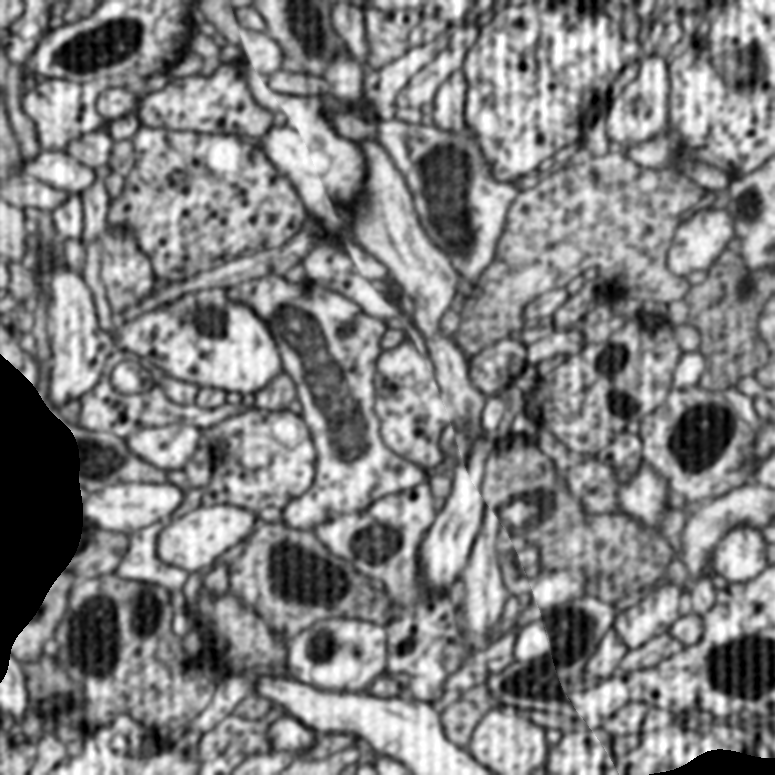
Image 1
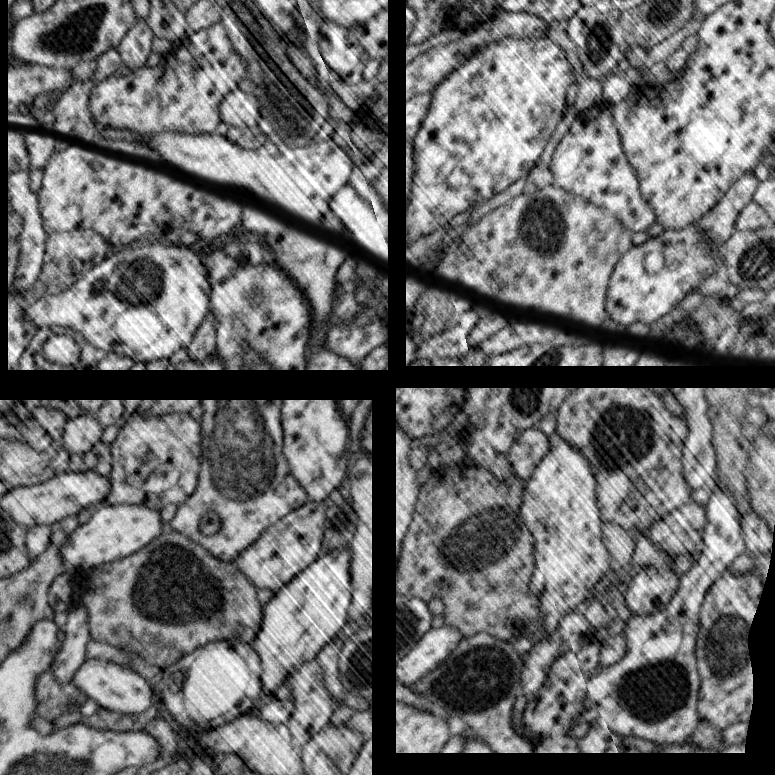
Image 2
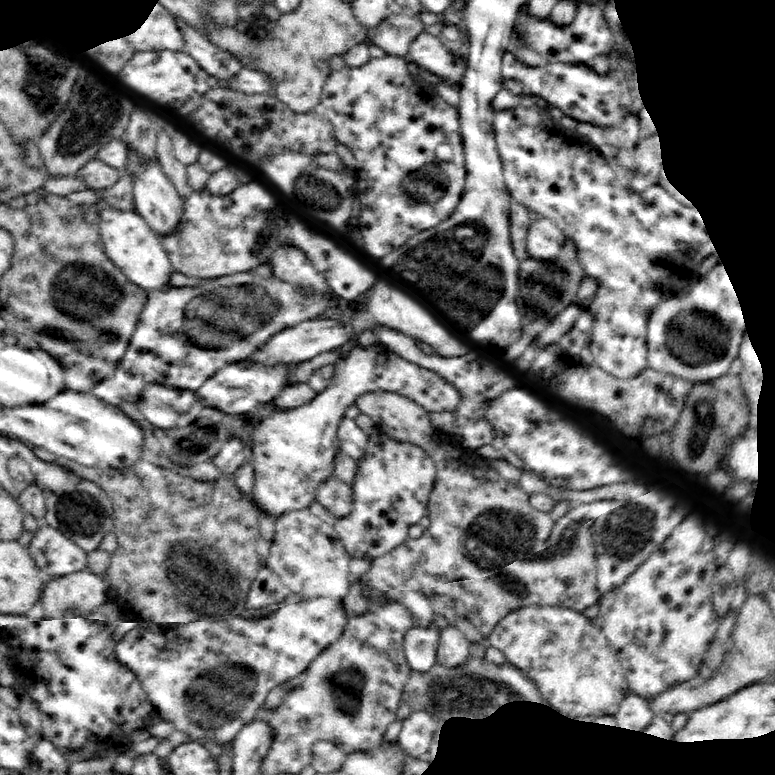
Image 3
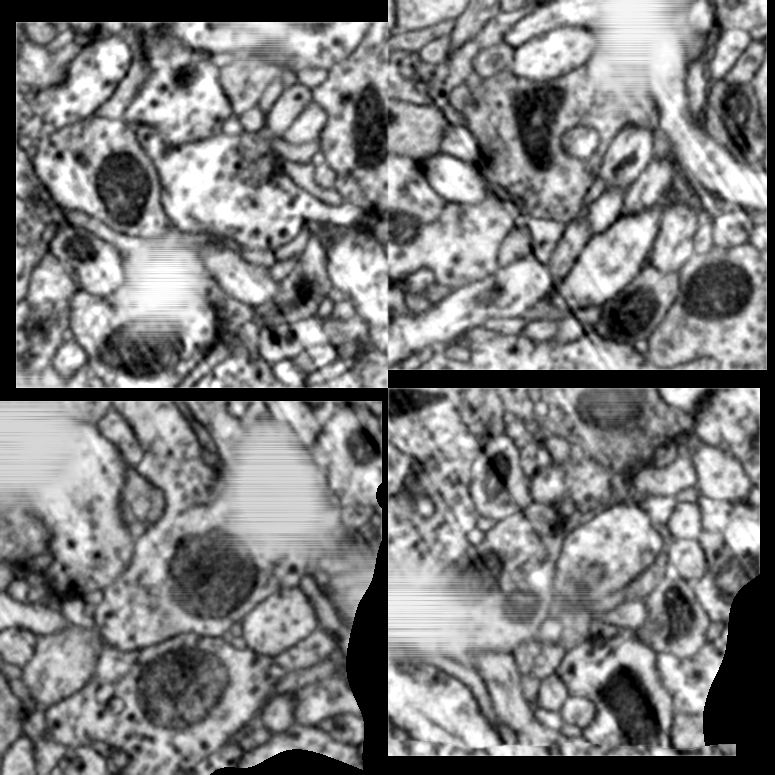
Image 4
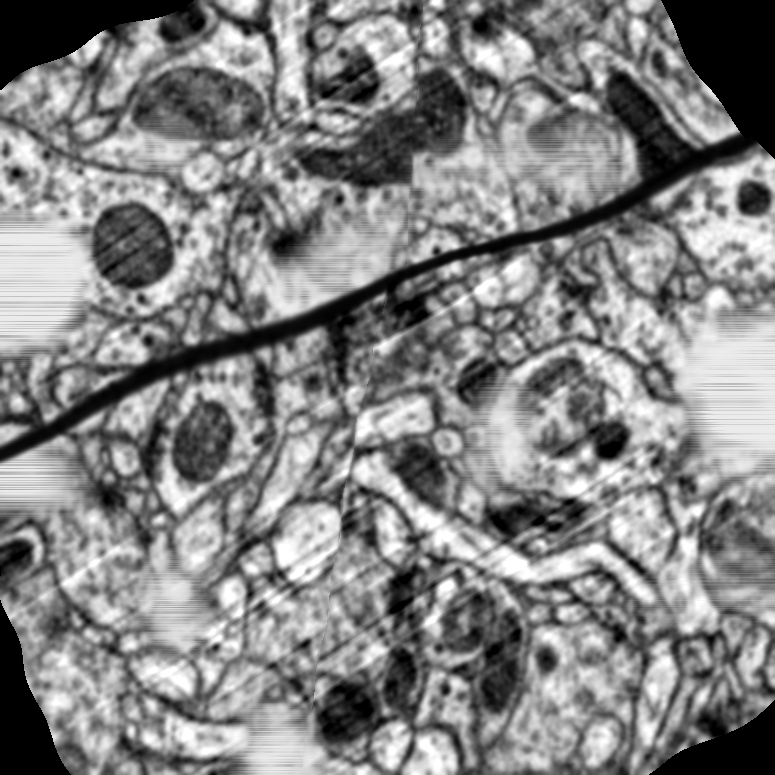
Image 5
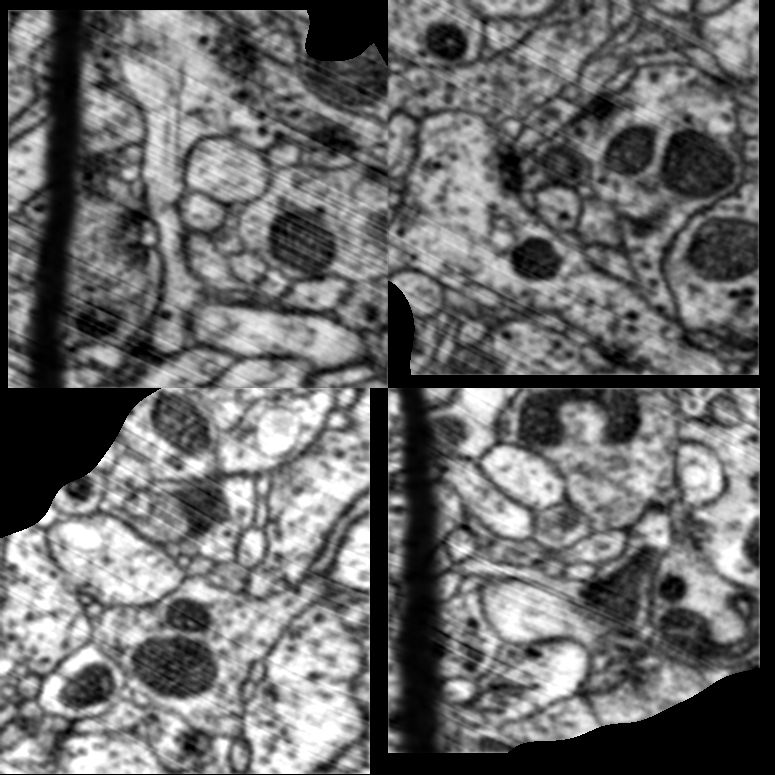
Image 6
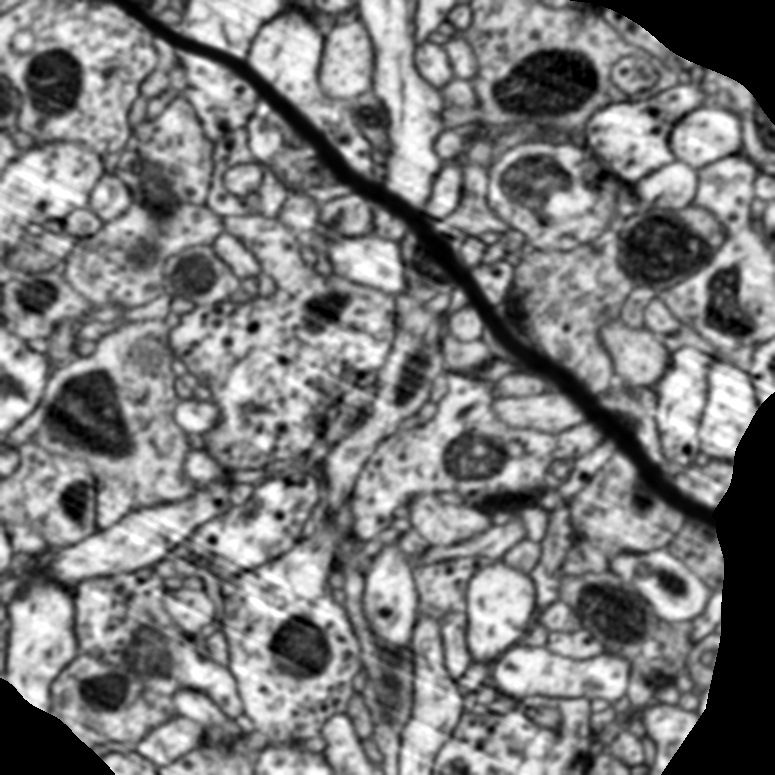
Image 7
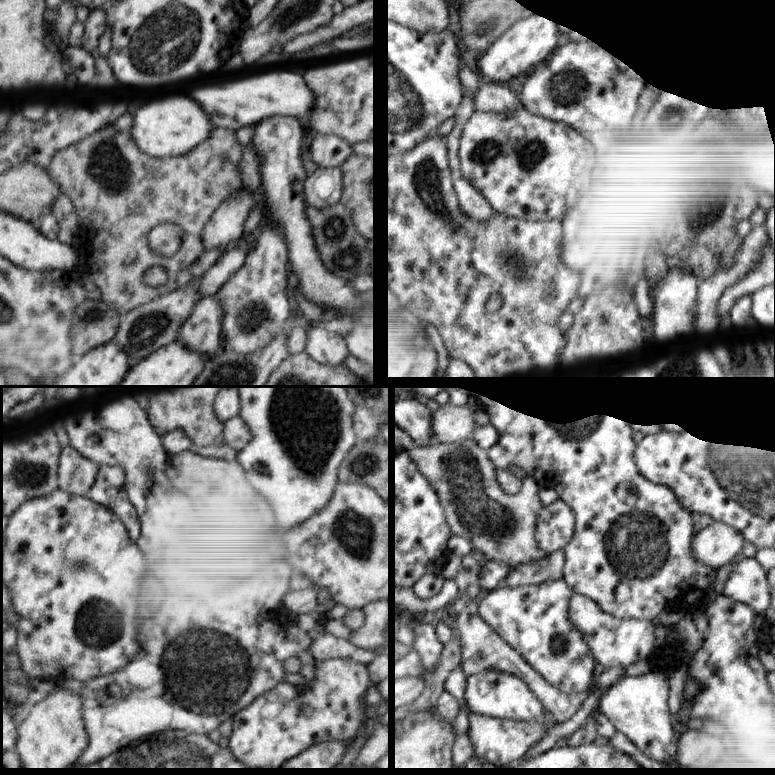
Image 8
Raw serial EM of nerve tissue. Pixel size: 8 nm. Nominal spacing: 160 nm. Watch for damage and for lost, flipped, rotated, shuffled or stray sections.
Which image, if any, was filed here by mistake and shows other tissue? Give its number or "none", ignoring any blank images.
none

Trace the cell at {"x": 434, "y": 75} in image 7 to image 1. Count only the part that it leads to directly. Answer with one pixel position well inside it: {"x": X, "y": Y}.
{"x": 546, "y": 591}

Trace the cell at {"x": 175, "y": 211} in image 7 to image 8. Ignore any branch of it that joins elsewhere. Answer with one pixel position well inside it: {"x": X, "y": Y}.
{"x": 187, "y": 402}

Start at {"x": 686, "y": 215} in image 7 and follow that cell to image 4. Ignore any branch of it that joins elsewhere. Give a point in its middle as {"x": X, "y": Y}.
{"x": 519, "y": 244}

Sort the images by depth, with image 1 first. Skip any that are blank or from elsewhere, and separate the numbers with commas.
1, 2, 3, 6, 4, 8, 5, 7

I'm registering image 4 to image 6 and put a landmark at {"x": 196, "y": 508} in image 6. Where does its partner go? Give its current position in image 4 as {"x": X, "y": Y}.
{"x": 610, "y": 670}

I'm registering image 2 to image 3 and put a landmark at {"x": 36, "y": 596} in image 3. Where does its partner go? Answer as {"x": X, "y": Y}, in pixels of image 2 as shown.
{"x": 451, "y": 698}

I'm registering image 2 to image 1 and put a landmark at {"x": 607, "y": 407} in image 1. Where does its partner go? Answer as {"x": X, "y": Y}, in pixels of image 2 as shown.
{"x": 534, "y": 407}

